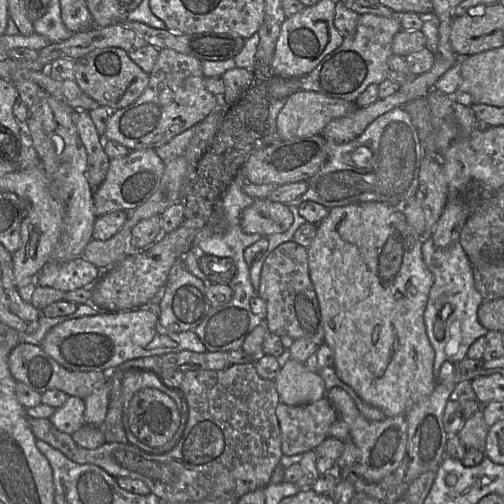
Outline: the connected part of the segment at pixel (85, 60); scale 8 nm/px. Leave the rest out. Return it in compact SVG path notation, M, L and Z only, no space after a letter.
M107 47L94 50L75 62L75 81L81 90L100 106L115 111L140 98L149 84L150 75L144 72L125 50Z

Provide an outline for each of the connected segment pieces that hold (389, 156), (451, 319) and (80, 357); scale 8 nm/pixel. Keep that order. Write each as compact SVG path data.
M403 107L380 115L361 135L350 142L336 143L327 140L327 155L325 164L306 181L306 192L296 200L286 203L293 215L289 229L283 233L269 235L267 252L264 252L262 259L250 266L250 279L255 295L260 286L263 264L269 254L280 244L292 241L296 230L307 223L299 215L298 206L302 202L316 202L328 209L366 202L383 202L396 206L399 202L416 195L423 150L411 117Z
M432 237L423 239L422 258L434 277L424 312L425 329L435 352L435 380L446 361L459 364L467 356L469 347L489 331L478 320L478 308L484 301L475 287L472 265L459 243L438 248Z
M147 309L116 311L65 321L49 330L40 347L64 368L80 372L104 372L129 360L182 350L207 351L194 330L170 332L160 324L159 317Z

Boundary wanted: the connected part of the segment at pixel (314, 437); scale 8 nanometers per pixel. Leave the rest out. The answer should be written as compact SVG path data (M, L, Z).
M326 396L299 406L279 402L276 416L281 430L281 450L287 456L306 453L316 448L330 437L329 429L338 419Z

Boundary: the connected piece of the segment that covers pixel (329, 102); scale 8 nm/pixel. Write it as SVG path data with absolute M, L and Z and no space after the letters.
M299 90L287 98L278 114L278 139L286 141L321 135L330 121L345 117L357 108L355 102Z

